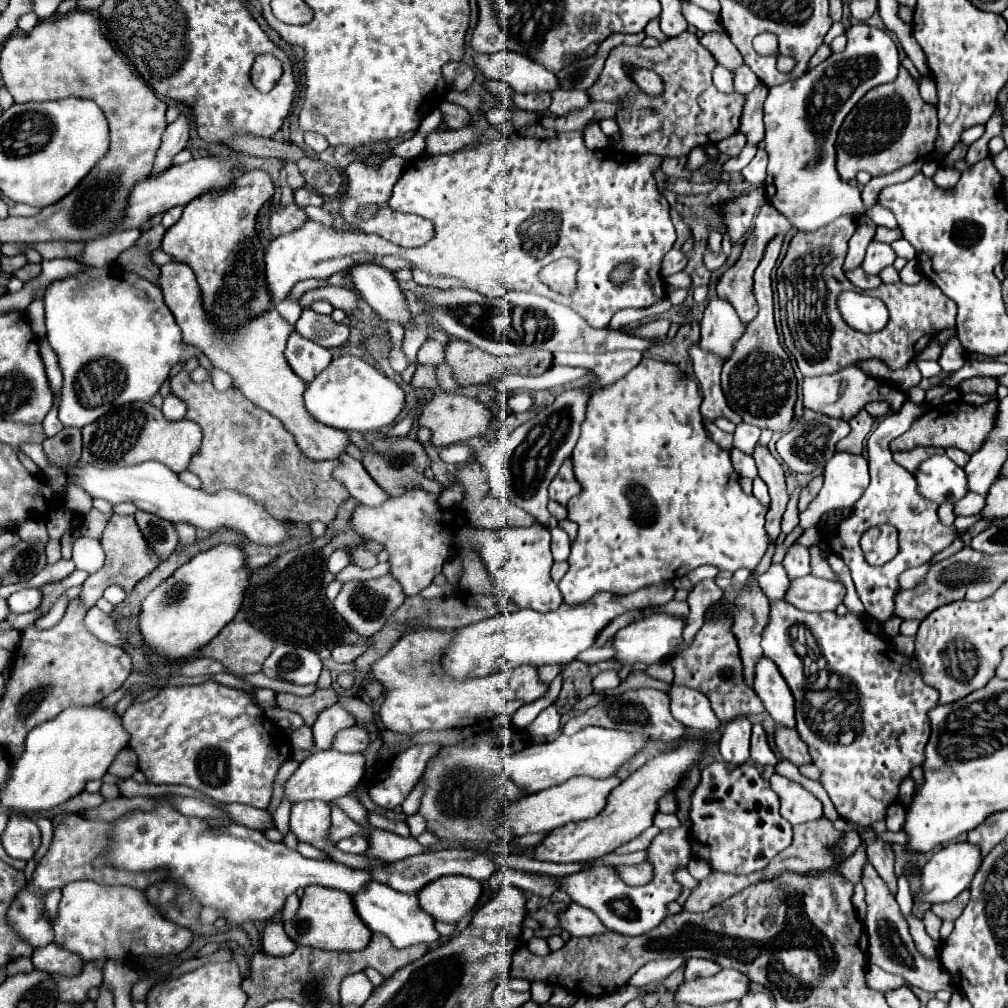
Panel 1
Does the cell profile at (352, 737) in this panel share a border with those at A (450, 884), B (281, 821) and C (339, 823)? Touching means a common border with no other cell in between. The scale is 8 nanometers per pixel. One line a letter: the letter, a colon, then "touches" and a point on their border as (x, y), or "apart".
A: apart
B: apart
C: apart

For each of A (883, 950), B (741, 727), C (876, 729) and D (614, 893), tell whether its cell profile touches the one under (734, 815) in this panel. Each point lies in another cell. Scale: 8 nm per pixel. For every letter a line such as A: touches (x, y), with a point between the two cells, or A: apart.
A: apart
B: touches (734, 766)
C: apart
D: touches (690, 844)

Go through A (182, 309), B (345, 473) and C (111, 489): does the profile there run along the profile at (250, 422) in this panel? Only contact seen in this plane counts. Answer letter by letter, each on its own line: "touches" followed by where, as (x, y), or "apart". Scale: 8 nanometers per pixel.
A: touches (283, 425)
B: touches (337, 480)
C: touches (246, 496)

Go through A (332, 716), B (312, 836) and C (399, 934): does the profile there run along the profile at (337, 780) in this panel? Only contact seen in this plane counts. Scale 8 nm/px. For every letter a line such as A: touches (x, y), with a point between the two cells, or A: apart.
A: touches (323, 749)
B: touches (312, 799)
C: apart

